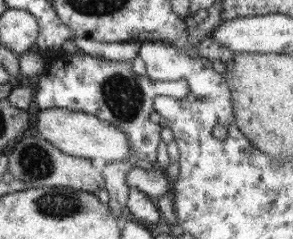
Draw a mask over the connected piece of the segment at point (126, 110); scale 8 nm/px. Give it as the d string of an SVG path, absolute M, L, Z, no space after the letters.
M61 50L51 65L44 67L38 75L37 86L34 86L32 101L40 110L65 109L73 112L84 112L100 117L107 124L113 124L128 135L132 145L132 155L126 162L157 162L157 144L162 127L151 122L149 114L155 112L155 100L160 96L183 100L188 93L185 81L165 82L151 80L147 75L133 71L132 63L127 61L103 60L80 50L64 52Z

